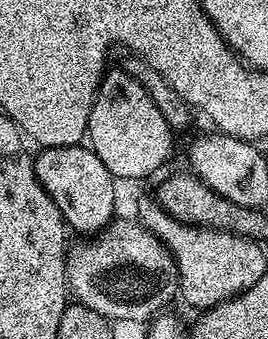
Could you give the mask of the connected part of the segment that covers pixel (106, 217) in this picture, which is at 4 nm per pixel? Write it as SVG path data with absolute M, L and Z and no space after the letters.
M90 146L44 147L38 153L40 155L36 154L33 159L37 181L41 181L45 193L49 193L49 197L53 197L57 209L61 209L64 223L72 232L80 231L80 236L90 237L95 232L102 231L116 218L115 186L117 186L117 180L114 175L109 173L109 169L105 169L101 157L97 157L97 153L93 153Z

